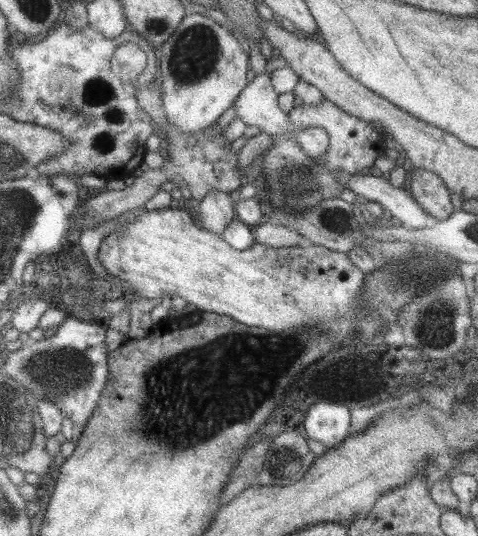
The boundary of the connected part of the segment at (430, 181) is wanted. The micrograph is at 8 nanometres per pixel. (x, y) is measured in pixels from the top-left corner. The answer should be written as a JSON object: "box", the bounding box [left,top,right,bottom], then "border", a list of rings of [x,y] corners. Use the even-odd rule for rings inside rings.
{"box":[408,169,455,221],"border":[[[417,169],[411,173],[408,193],[436,221],[447,219],[455,210],[450,201],[451,191],[434,172]]]}

